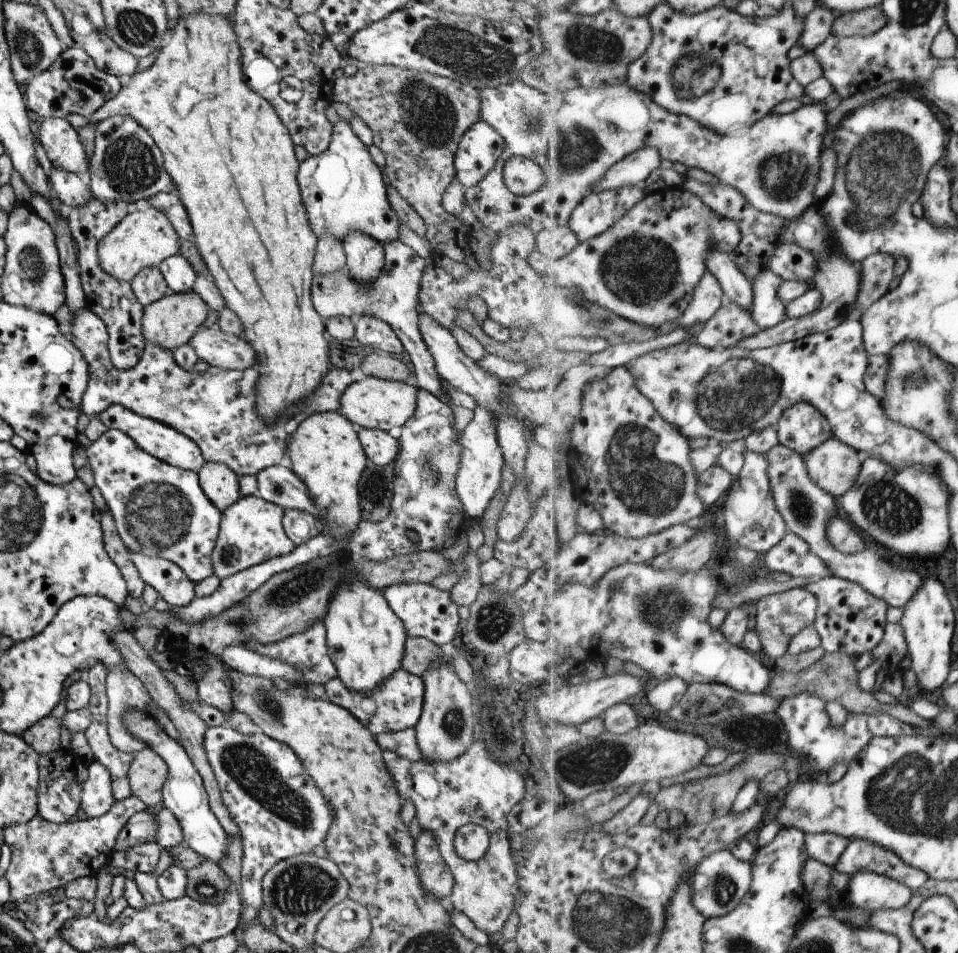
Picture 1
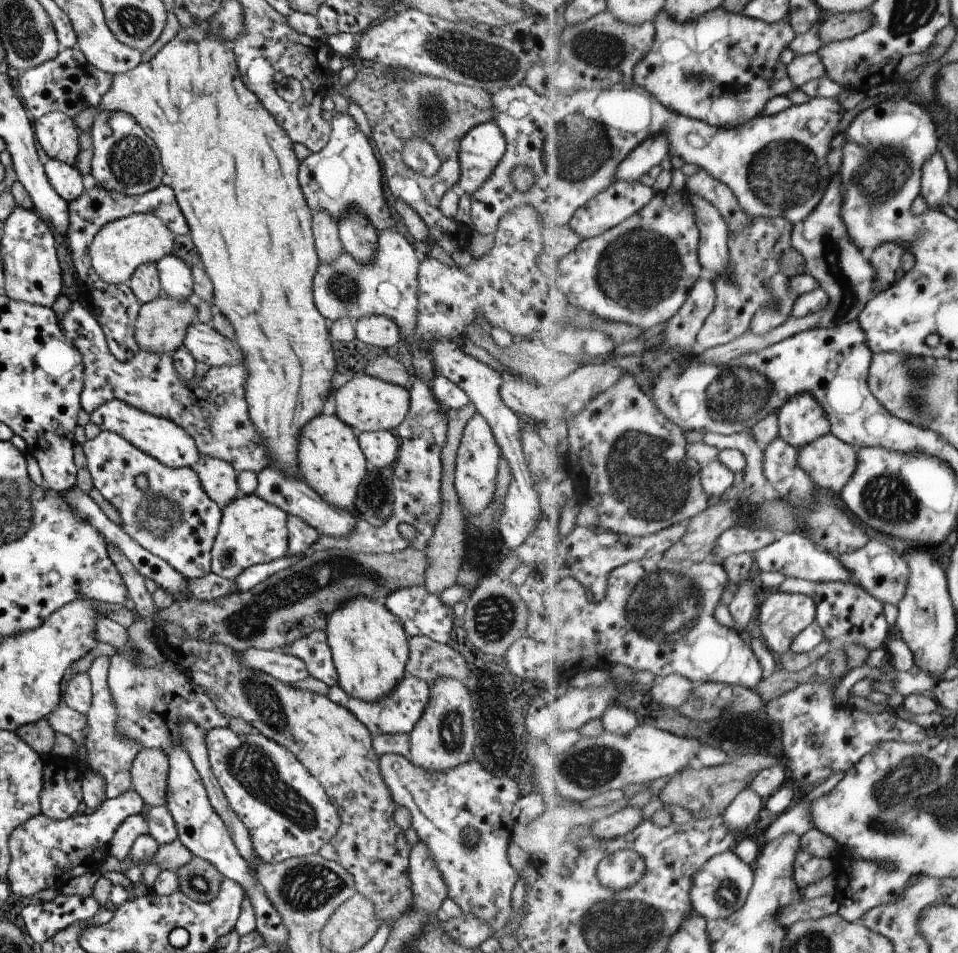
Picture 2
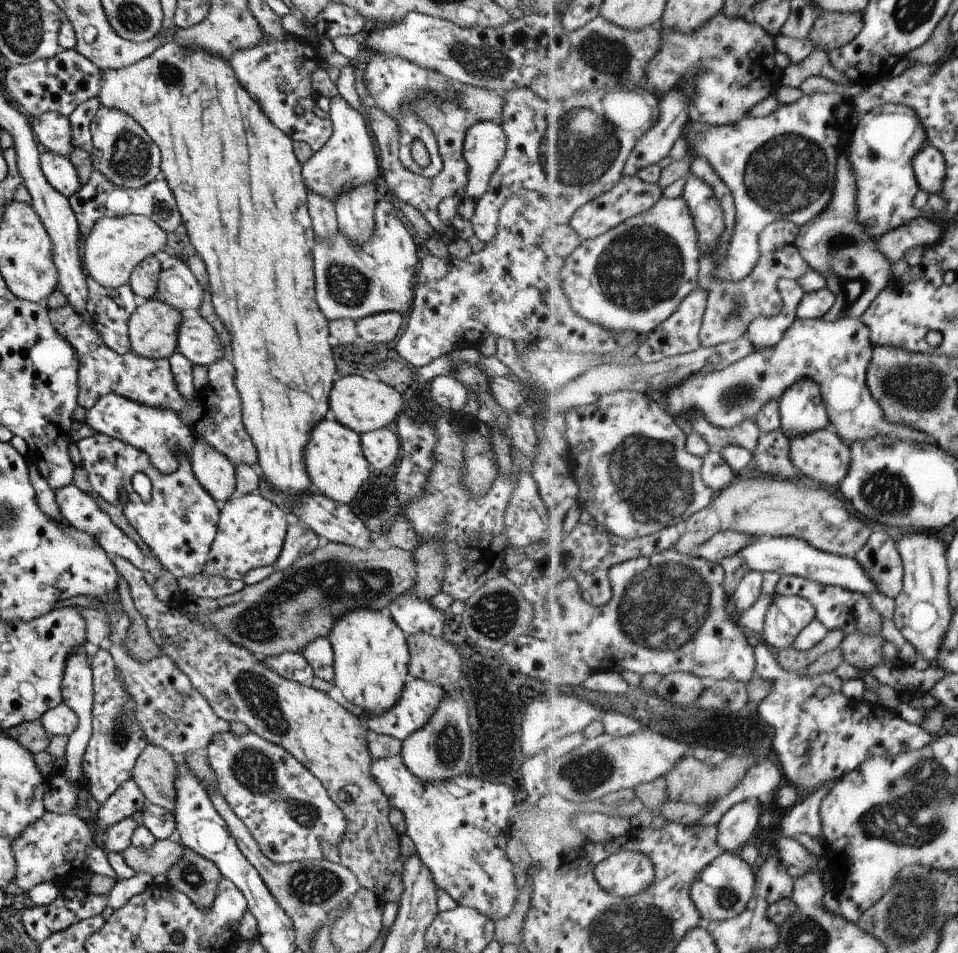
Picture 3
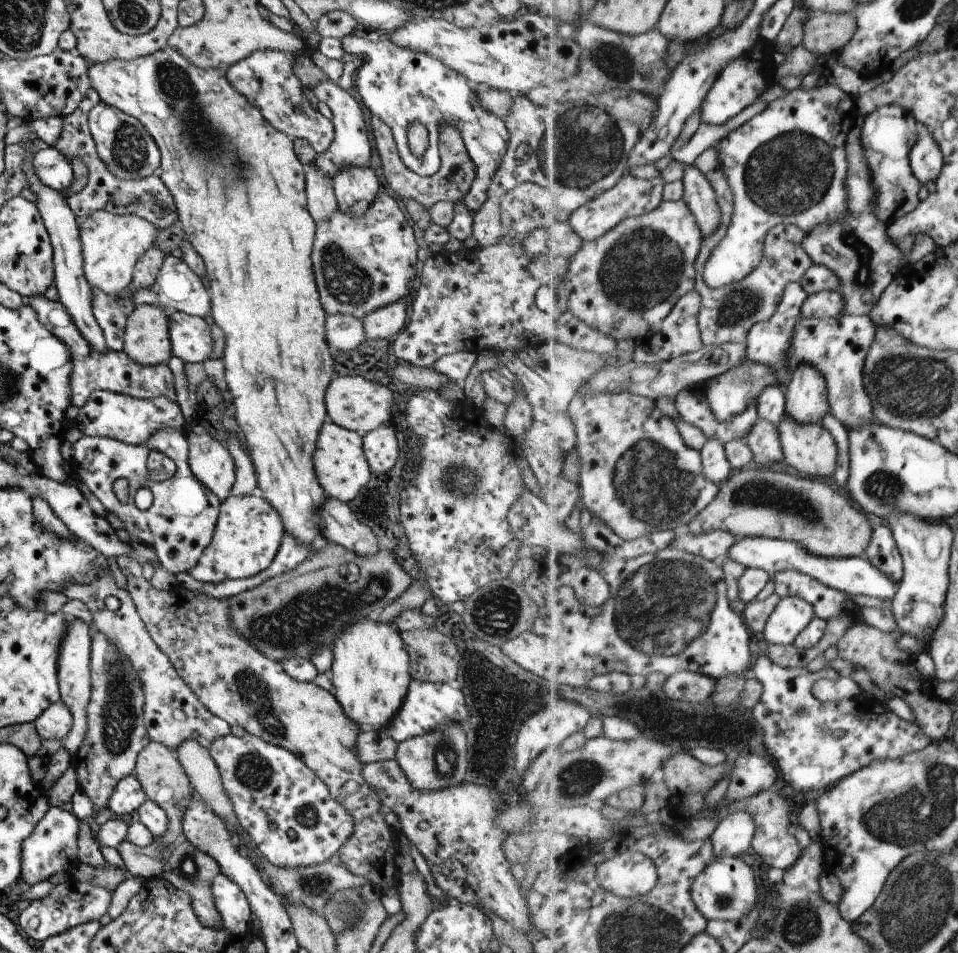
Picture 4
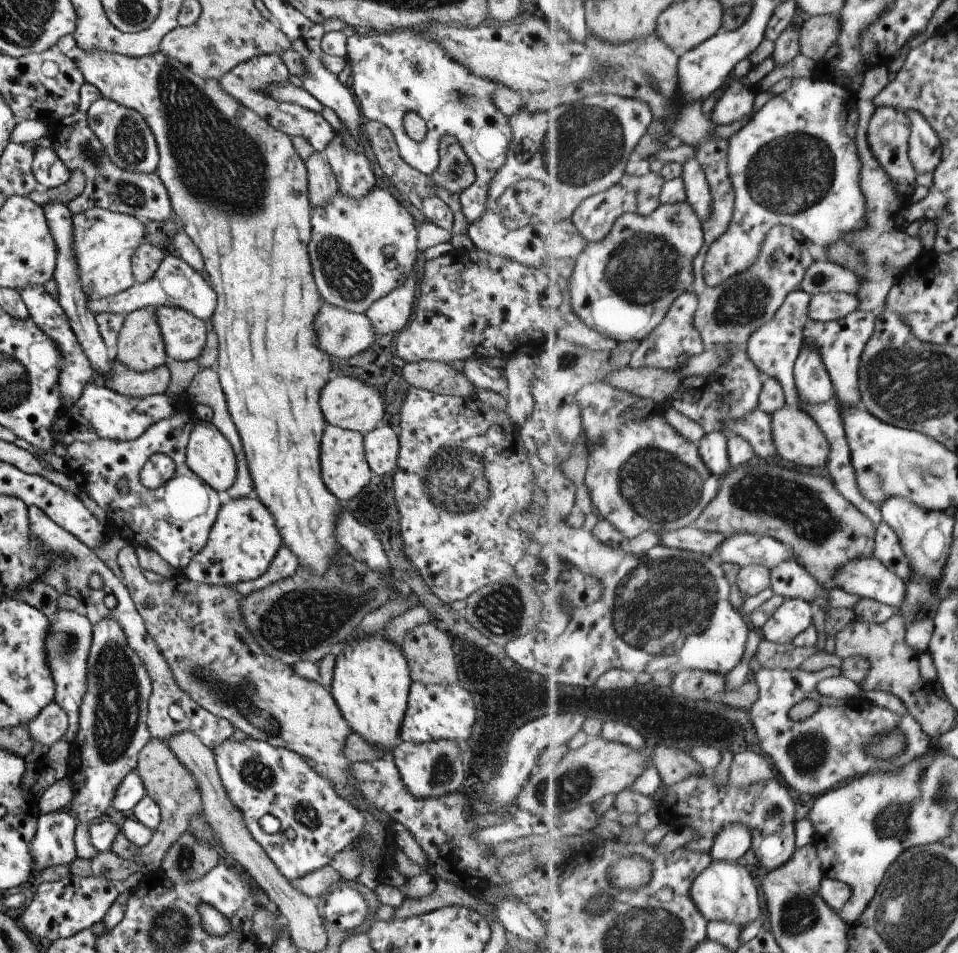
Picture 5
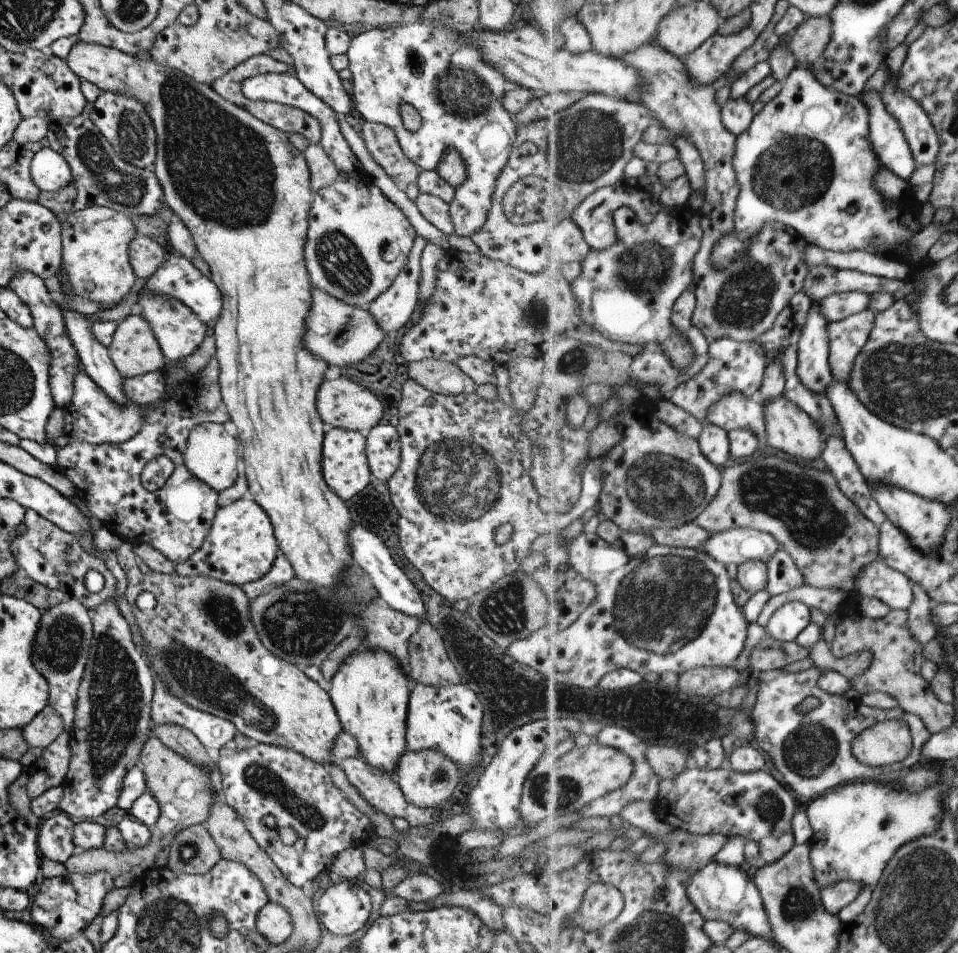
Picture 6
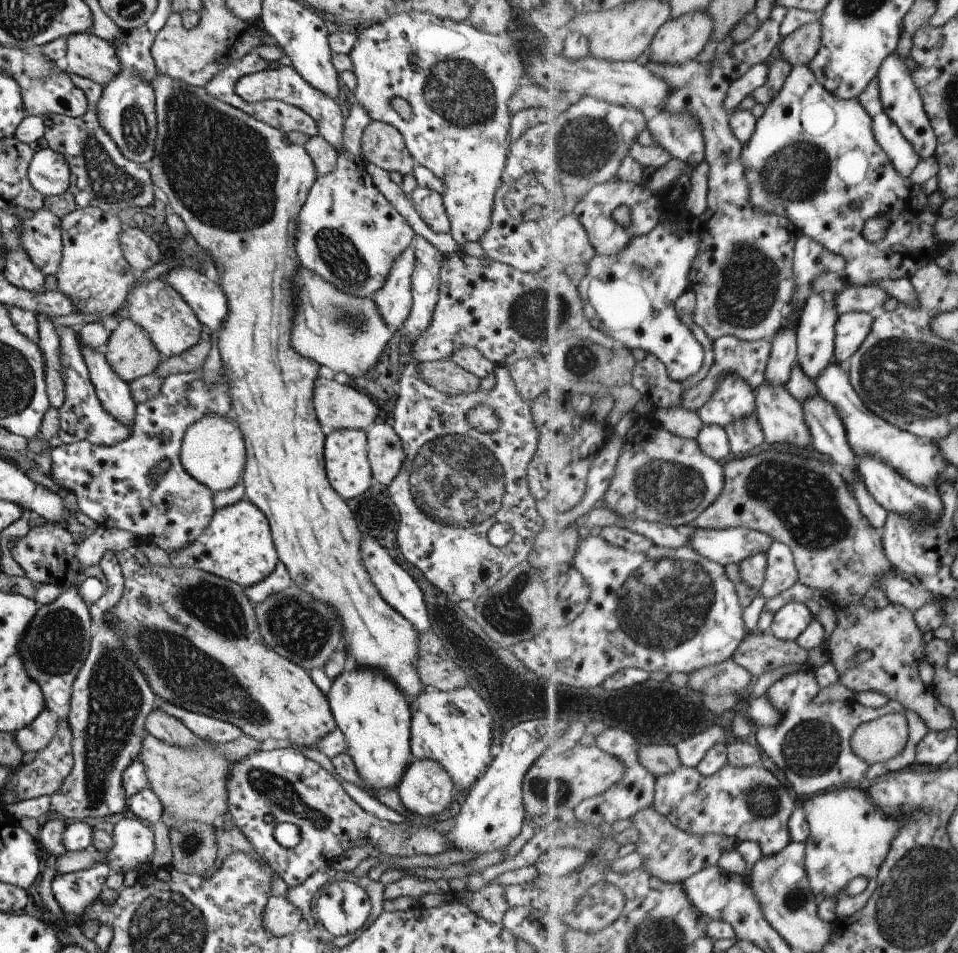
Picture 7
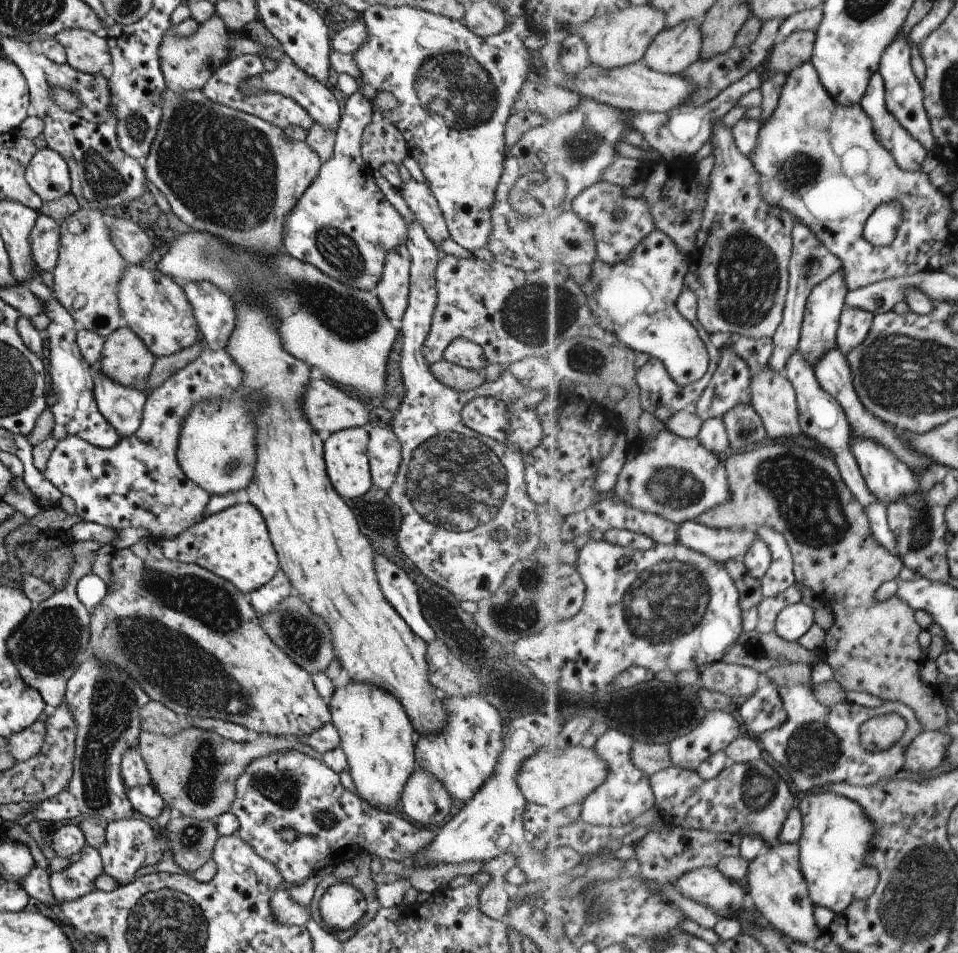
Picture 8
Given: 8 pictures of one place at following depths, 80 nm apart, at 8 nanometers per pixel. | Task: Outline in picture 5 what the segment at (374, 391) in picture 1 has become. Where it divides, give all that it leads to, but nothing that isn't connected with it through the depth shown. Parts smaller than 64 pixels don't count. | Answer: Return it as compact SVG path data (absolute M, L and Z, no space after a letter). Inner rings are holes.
M336 376L332 380L328 380L321 387L320 392L321 396L319 396L318 403L327 425L357 431L359 434L364 435L379 426L380 423L383 423L386 418L381 394L375 388L359 382L357 378Z

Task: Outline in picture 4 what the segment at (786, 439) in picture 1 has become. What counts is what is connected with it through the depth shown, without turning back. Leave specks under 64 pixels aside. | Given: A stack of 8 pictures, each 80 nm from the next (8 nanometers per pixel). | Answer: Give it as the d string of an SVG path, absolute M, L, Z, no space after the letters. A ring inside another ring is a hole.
M799 365L783 392L786 416L798 423L821 425L830 412L826 378L811 365Z

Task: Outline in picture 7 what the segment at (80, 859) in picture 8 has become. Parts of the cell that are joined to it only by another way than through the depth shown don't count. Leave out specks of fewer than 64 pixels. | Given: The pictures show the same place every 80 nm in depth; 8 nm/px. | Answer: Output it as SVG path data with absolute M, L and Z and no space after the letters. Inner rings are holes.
M95 863L87 870L74 873L55 874L50 882L50 889L55 902L57 902L59 908L62 910L63 916L57 918L49 914L40 918L45 918L45 922L49 922L49 924L52 924L56 929L59 928L61 931L65 931L64 927L68 924L79 927L77 922L80 920L84 910L96 901L99 892L104 888L103 882L105 882L105 878L110 874L111 870L105 863Z

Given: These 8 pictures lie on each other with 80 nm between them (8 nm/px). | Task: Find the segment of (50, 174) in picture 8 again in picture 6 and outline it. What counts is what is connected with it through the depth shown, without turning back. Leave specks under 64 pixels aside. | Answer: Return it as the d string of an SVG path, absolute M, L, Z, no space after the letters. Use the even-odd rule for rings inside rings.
M43 147L33 153L29 172L35 186L45 192L55 192L72 180L69 167L63 157L49 147Z

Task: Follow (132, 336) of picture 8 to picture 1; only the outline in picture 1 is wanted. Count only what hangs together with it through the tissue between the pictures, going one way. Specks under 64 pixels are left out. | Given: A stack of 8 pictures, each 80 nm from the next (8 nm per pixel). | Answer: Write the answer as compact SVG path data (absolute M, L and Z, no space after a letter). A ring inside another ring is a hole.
M193 290L186 293L171 293L163 296L150 305L143 307L142 335L144 342L151 341L164 349L174 351L178 346L185 344L202 327L207 318L208 306Z

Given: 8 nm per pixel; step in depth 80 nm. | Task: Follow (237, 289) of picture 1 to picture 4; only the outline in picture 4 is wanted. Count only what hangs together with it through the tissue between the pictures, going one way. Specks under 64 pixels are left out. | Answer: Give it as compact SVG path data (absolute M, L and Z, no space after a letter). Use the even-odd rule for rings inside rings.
M167 44L153 52L153 54L137 57L130 61L110 60L106 63L90 63L87 76L90 85L95 89L102 103L136 118L157 145L160 154L160 165L156 175L171 194L177 213L177 222L180 223L184 232L184 239L191 243L191 246L201 256L201 260L205 264L207 282L209 282L211 318L224 334L225 346L221 358L224 366L224 381L230 392L229 398L231 398L234 406L236 423L246 442L245 450L247 450L255 471L257 487L263 491L263 498L282 518L284 532L292 534L300 543L311 547L313 538L317 535L322 536L316 523L316 514L320 509L320 504L326 499L323 489L315 478L311 455L319 427L323 424L323 418L326 414L323 392L331 382L333 362L331 362L331 356L327 352L325 332L323 332L323 320L325 320L326 312L323 312L319 302L317 302L317 292L315 292L317 288L315 288L315 282L313 282L311 260L309 260L316 226L306 207L305 167L295 156L292 139L281 131L275 130L275 127L265 121L255 106L251 103L248 104L247 99L239 94L234 86L231 86L223 69L207 67L205 70L191 65L183 55L180 55Z

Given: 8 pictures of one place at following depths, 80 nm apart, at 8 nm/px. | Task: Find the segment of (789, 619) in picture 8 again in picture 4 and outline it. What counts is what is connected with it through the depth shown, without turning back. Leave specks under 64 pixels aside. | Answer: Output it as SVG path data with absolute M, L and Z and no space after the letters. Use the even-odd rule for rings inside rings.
M782 598L769 617L760 639L771 645L793 645L810 622L816 619L814 606L807 599Z

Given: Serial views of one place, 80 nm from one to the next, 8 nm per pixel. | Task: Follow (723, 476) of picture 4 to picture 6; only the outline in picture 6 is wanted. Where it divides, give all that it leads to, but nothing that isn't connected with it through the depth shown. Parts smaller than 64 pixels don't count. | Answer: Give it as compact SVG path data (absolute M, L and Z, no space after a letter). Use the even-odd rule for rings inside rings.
M705 424L698 441L702 453L719 468L723 468L723 464L729 462L732 455L730 451L730 433L723 427Z

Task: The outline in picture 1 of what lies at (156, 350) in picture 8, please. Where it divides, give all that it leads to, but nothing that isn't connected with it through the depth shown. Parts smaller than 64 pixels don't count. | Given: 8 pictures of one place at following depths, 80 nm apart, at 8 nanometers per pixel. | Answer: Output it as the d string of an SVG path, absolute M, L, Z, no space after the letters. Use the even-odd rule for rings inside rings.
M216 324L208 329L199 328L187 343L197 358L205 361L209 367L240 371L255 364L253 348L247 346L247 342L224 333Z

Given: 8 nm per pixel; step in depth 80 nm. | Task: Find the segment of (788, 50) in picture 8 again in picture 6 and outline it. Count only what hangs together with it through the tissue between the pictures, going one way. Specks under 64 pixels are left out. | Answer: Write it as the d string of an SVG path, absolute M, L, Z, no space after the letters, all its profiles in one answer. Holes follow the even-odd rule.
M809 16L795 30L789 37L789 44L799 66L813 65L822 57L831 42L833 27L834 24L830 16Z

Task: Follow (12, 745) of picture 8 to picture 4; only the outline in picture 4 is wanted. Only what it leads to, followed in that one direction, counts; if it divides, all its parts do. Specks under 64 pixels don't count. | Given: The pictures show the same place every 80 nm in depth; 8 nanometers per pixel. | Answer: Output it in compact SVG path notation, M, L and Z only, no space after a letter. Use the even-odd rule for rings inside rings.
M60 700L51 703L32 722L36 733L41 739L63 739L70 731L72 725L72 714Z

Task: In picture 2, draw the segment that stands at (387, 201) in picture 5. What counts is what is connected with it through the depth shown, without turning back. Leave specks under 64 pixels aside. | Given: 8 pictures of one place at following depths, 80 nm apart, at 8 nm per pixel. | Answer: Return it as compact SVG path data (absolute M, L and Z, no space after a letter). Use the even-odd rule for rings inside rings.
M400 226L377 231L377 252L369 265L355 263L348 254L342 253L332 263L319 263L313 275L313 304L317 312L329 323L341 317L352 320L367 316L384 316L395 323L398 335L410 345L413 377L430 384L434 374L431 356L420 349L416 339L416 314L418 301L417 275L419 261L414 246Z

